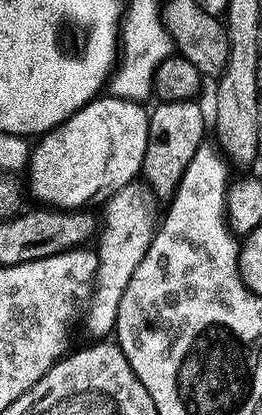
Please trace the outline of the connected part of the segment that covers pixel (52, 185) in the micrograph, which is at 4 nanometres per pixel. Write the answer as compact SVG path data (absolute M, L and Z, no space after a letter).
M103 99L92 100L76 116L70 116L60 128L54 128L34 145L29 167L29 175L31 174L29 192L43 203L40 205L65 212L87 210L92 207L91 203L102 205L117 195L122 188L140 179L145 154L151 141L149 138L151 118L148 109L143 109L146 107L142 103L133 100Z

